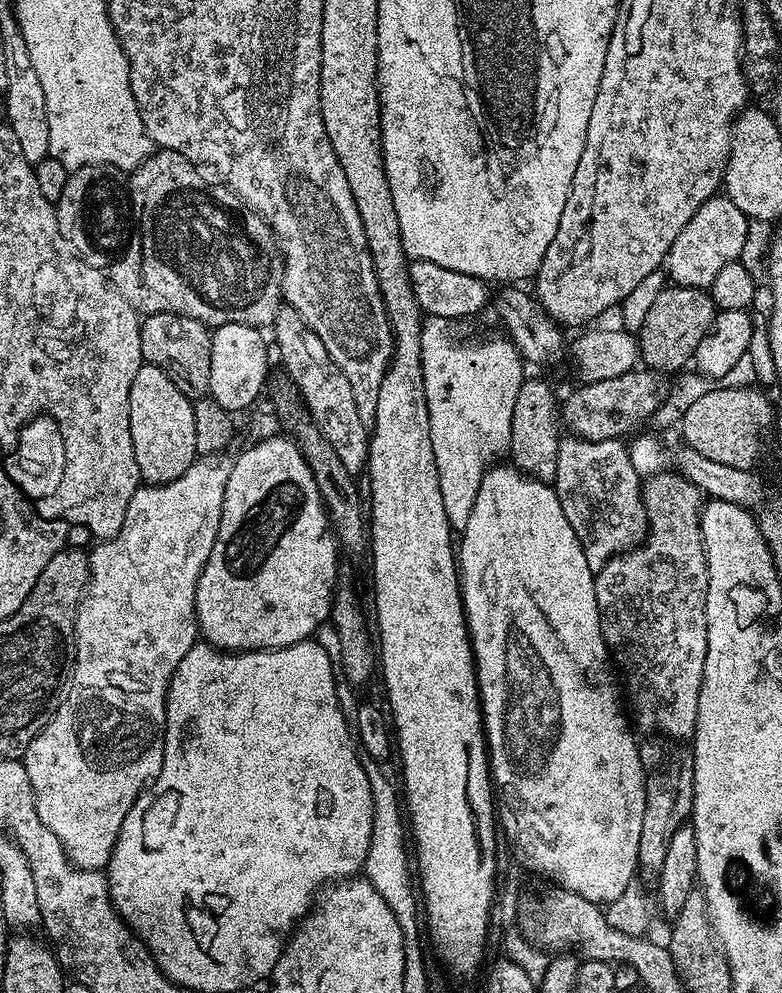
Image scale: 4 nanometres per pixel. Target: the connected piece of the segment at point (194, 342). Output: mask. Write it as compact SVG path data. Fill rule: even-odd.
M154 312L143 317L140 337L144 363L161 368L166 378L170 378L170 382L174 382L188 400L195 402L209 395L212 332L207 324L182 314Z

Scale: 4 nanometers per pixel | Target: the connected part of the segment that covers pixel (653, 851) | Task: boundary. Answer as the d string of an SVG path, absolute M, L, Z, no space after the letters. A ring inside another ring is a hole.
M652 738L649 744L640 744L640 761L644 767L646 782L646 814L642 814L642 838L638 846L638 868L641 873L658 874L670 847L674 830L689 823L694 798L694 770L689 749Z

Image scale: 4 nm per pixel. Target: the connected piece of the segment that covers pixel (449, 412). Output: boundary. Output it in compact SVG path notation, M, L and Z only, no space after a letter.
M427 316L421 324L423 388L426 390L428 413L431 414L430 436L435 465L438 466L442 506L446 509L448 525L453 531L462 532L470 522L470 511L474 510L482 478L498 458L497 454L504 454L509 449L512 411L518 390L526 379L526 366L521 351L505 337L462 340L457 330L459 327L453 321L437 316Z

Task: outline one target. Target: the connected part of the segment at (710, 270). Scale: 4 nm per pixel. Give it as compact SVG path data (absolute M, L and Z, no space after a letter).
M726 194L711 196L698 210L686 226L682 226L682 234L674 238L674 246L670 246L666 269L673 285L681 288L711 289L714 278L718 278L718 270L730 262L743 257L744 247L748 244L747 216L730 202Z

